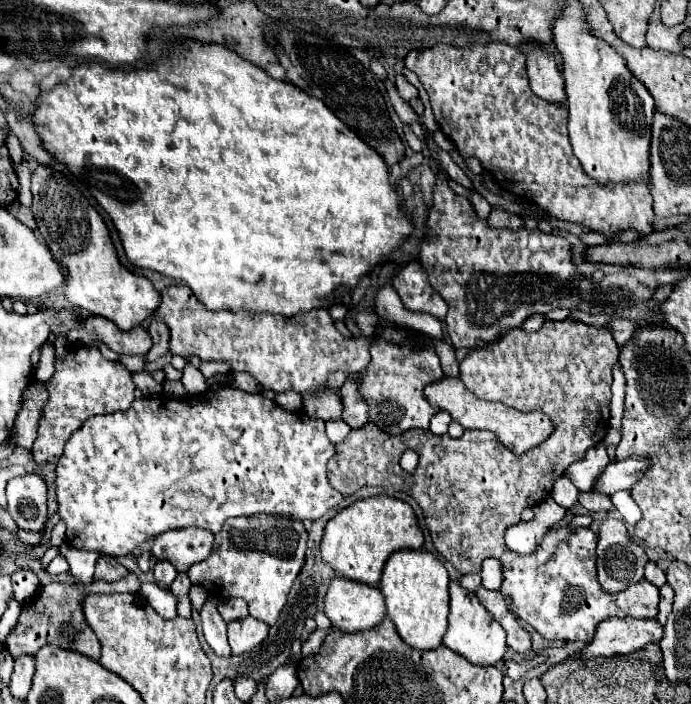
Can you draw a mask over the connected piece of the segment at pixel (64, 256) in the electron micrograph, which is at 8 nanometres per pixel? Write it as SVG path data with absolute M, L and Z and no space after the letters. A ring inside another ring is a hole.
M41 163L33 169L31 193L31 211L35 215L37 229L43 239L51 239L49 249L53 257L69 273L65 285L67 301L93 315L101 315L115 321L117 327L123 331L143 323L149 315L153 315L153 311L161 303L161 295L155 291L148 278L136 275L119 263L111 233L103 217L89 203L89 199L83 197L81 191L63 173Z

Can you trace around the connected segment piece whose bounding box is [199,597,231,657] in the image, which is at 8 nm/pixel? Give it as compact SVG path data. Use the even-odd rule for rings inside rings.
M209 597L205 601L205 605L199 611L201 615L201 625L203 625L203 635L209 643L209 647L219 655L219 657L229 657L231 655L231 647L227 643L227 635L225 635L225 621L217 611L217 599Z

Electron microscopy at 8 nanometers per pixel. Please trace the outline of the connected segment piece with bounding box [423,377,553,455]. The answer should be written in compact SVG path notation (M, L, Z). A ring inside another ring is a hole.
M443 377L431 385L425 387L425 399L439 411L447 411L453 421L461 423L465 429L487 429L491 433L497 435L497 439L511 449L515 455L523 455L529 449L537 447L539 443L543 443L547 439L547 435L553 431L551 421L547 419L547 415L543 413L523 413L511 407L505 407L501 403L493 403L493 401L483 401L477 399L471 391L467 391L461 383L461 379L457 377Z

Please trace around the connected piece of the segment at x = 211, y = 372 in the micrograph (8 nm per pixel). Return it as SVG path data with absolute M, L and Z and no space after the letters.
M202 362L199 366L206 379L214 376L215 374L224 374L230 372L231 368L226 363L215 362Z

